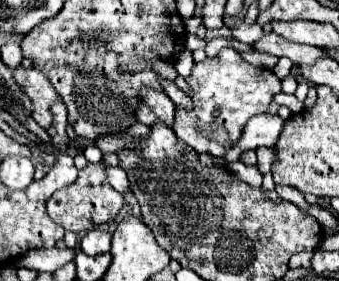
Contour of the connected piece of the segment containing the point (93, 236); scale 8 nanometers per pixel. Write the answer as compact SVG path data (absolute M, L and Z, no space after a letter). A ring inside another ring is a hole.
M90 230L80 240L80 250L88 256L110 252L110 234L104 230Z

